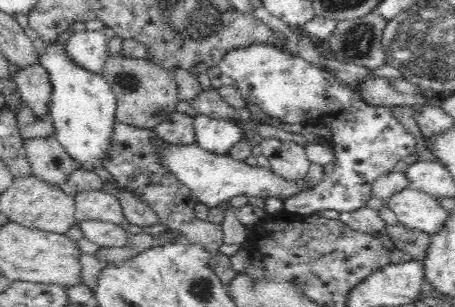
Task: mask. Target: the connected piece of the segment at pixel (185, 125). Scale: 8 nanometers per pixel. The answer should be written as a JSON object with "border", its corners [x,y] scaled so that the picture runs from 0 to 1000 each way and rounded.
{"border":[[[389,362],[376,368],[371,388],[349,401],[336,427],[354,459],[367,459],[380,472],[420,472],[433,459],[429,381],[415,381],[407,368],[389,368]]]}

